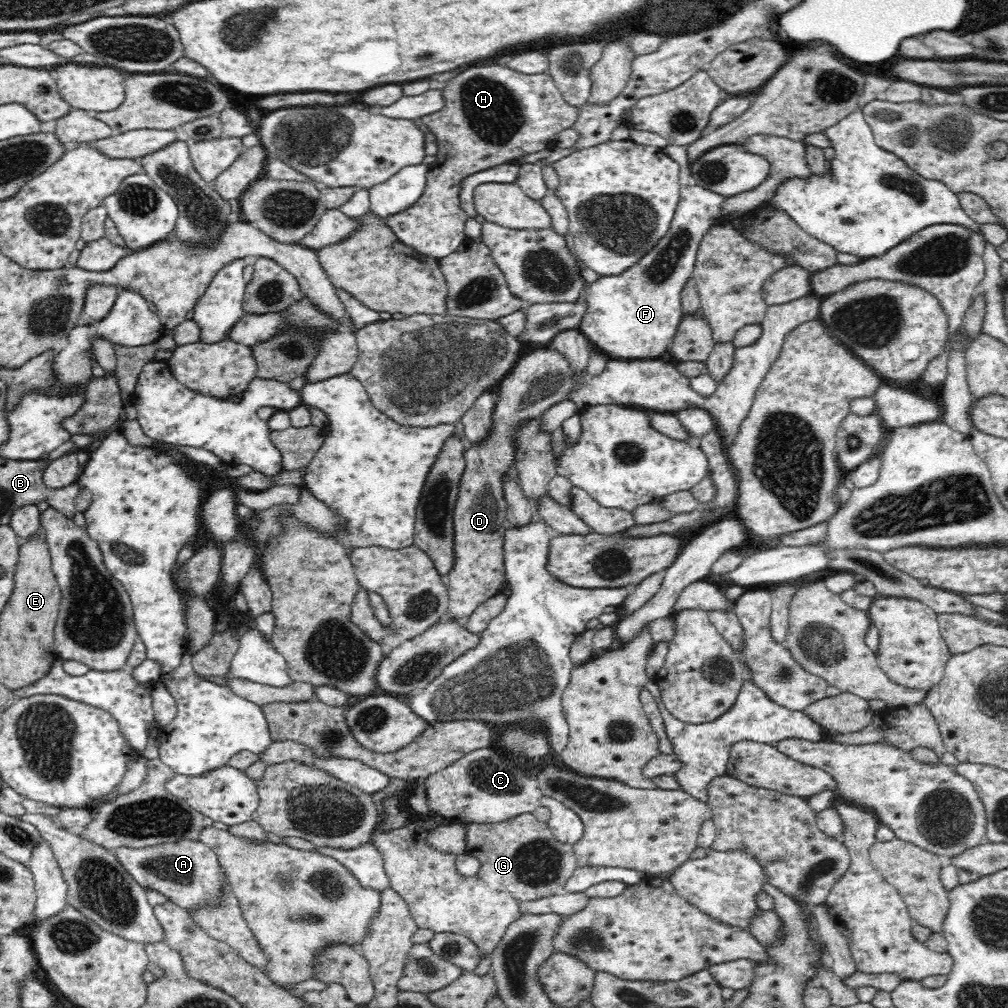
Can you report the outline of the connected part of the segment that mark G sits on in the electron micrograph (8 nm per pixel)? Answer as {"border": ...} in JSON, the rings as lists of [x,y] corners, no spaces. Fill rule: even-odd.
{"border":[[[532,813],[521,814],[496,824],[470,823],[466,829],[466,848],[464,853],[480,861],[477,877],[482,882],[504,894],[510,893],[521,902],[540,900],[561,893],[566,881],[579,867],[572,844],[560,842],[552,834],[546,822],[540,822]]]}

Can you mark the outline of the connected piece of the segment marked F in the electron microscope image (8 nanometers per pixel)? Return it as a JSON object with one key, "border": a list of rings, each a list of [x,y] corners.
{"border":[[[668,145],[663,150],[679,165],[681,173],[682,199],[676,207],[670,232],[626,272],[601,276],[584,294],[586,314],[578,330],[588,337],[591,346],[610,359],[660,359],[668,352],[685,314],[681,305],[682,290],[686,280],[693,276],[700,240],[710,228],[727,222],[721,209],[729,198],[695,182],[687,145]]]}

